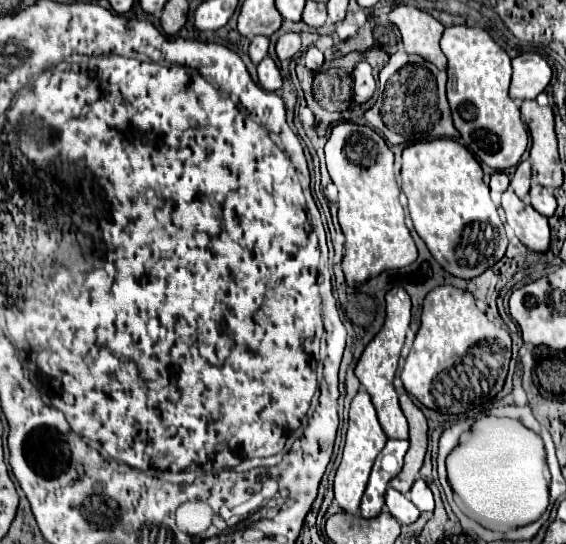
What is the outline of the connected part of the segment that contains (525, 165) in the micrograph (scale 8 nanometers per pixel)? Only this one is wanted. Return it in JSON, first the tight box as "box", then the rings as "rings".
{"box":[510,160,530,200],"rings":[[[524,160],[524,162],[518,164],[516,172],[512,174],[510,186],[516,192],[516,196],[520,196],[522,200],[528,198],[528,190],[530,190],[530,162],[528,160]]]}

